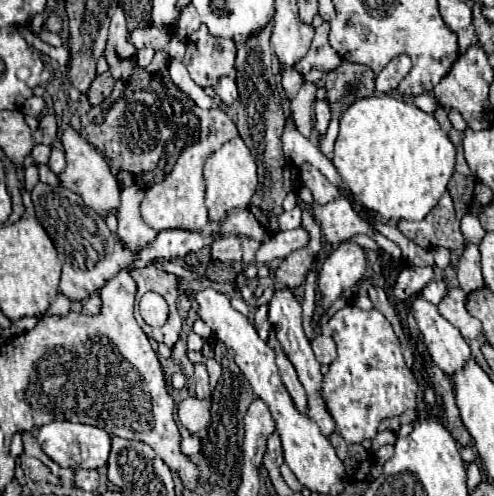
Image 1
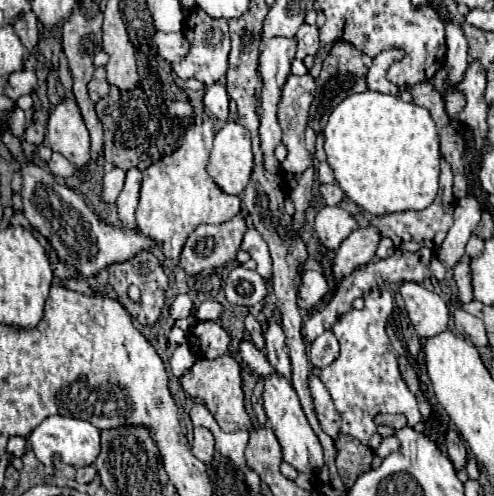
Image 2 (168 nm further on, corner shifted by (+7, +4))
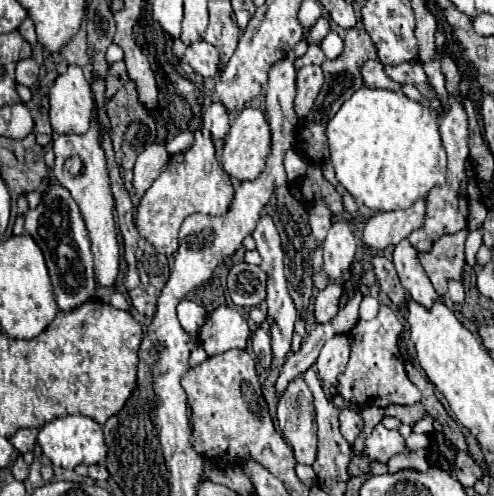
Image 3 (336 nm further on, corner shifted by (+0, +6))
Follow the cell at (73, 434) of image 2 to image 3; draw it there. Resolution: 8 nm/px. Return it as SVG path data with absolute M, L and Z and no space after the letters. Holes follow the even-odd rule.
M67 414L63 418L55 418L51 422L47 422L37 436L37 442L43 450L43 454L61 468L73 470L77 464L99 464L105 460L107 456L107 448L105 448L105 440L103 440L103 430L99 424L95 424L95 420L91 420L89 416L83 414Z

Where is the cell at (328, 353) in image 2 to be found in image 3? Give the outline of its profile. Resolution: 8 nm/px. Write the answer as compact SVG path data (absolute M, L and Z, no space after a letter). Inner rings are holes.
M335 334L331 340L325 342L317 360L319 378L323 380L325 386L337 384L337 376L343 372L347 360L349 360L349 338L347 334Z

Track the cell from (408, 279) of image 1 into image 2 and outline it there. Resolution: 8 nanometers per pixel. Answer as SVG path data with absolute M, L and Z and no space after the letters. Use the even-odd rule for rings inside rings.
M374 288L366 296L366 306L362 310L352 310L338 318L332 332L340 342L340 356L320 372L320 380L330 392L336 410L342 416L342 432L352 434L364 446L376 434L374 416L376 414L404 414L407 425L414 427L422 421L422 416L414 394L408 390L400 376L396 356L386 334L388 318L394 310L394 296L390 290Z

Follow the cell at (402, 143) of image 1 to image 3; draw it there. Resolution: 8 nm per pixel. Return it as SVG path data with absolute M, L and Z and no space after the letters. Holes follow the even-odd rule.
M363 86L357 90L329 120L327 138L331 150L331 162L339 184L361 204L371 210L399 210L409 208L417 200L423 200L431 188L437 188L445 180L447 158L439 138L439 116L425 104L407 98L403 92L375 90Z

